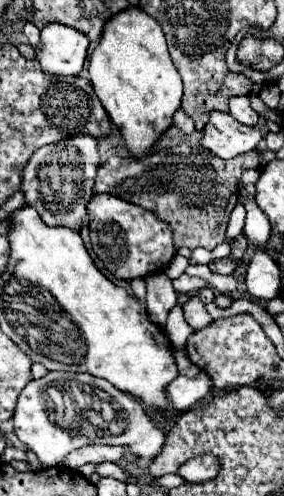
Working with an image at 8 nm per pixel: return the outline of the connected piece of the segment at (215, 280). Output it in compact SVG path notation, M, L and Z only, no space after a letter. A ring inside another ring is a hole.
M209 274L207 280L209 280L209 286L213 286L213 288L215 288L217 292L221 292L221 294L231 294L231 292L237 290L237 286L239 286L237 278L233 275L213 276L213 274Z

